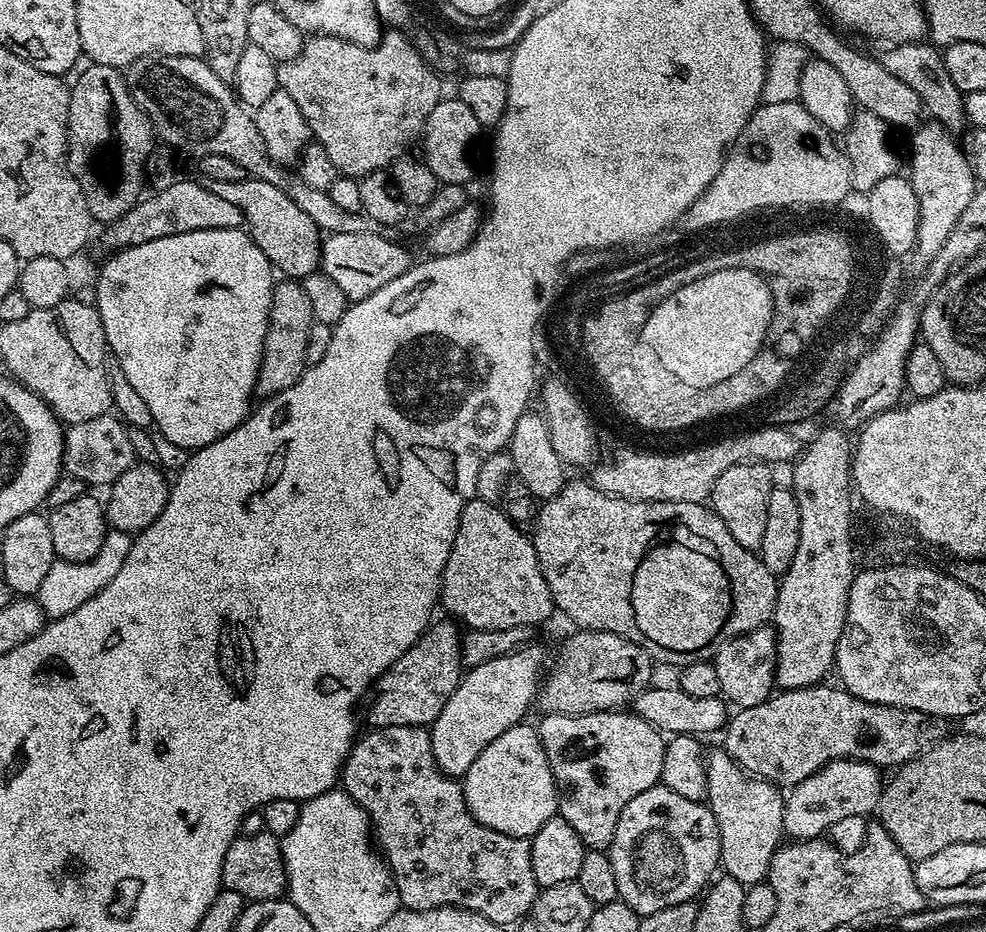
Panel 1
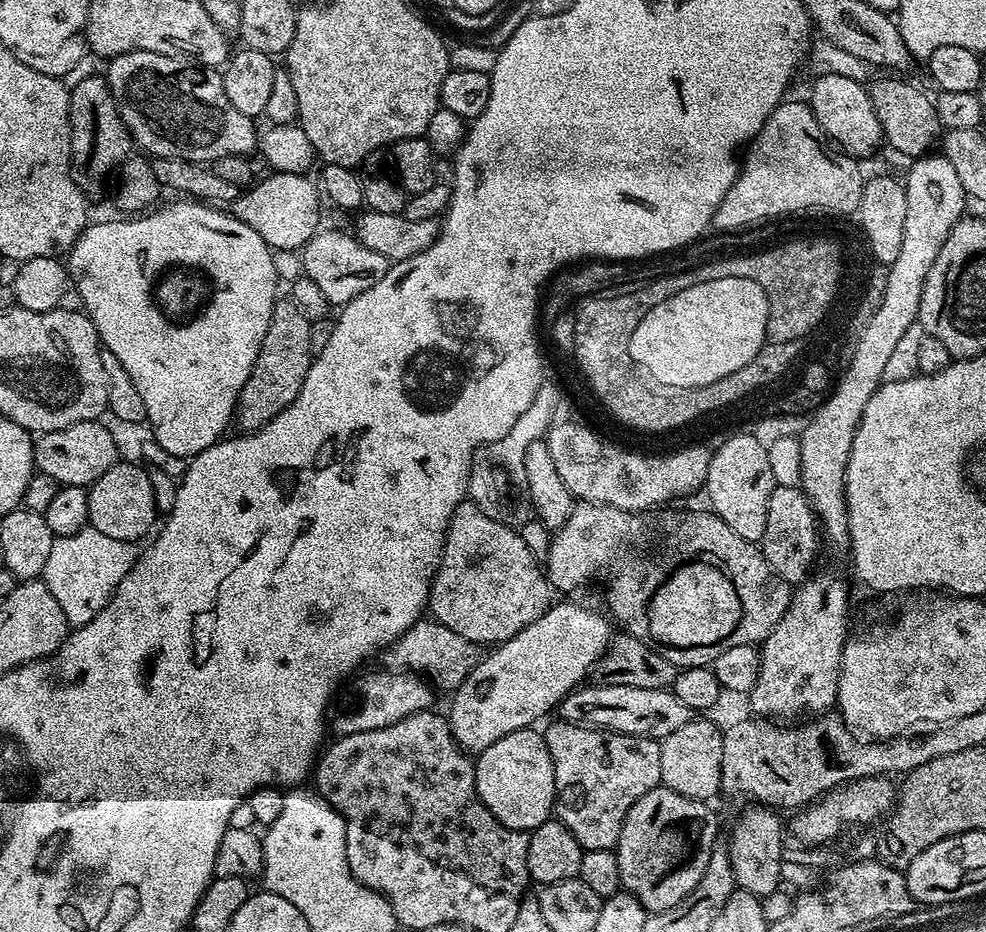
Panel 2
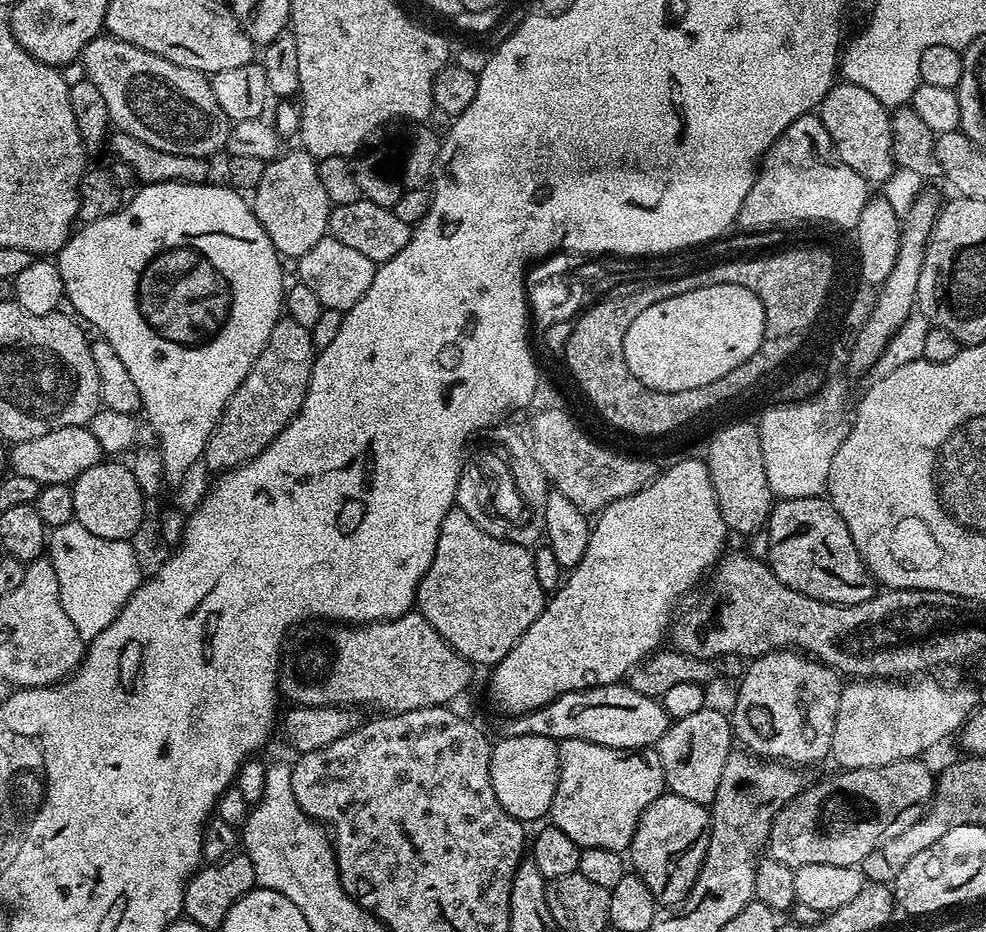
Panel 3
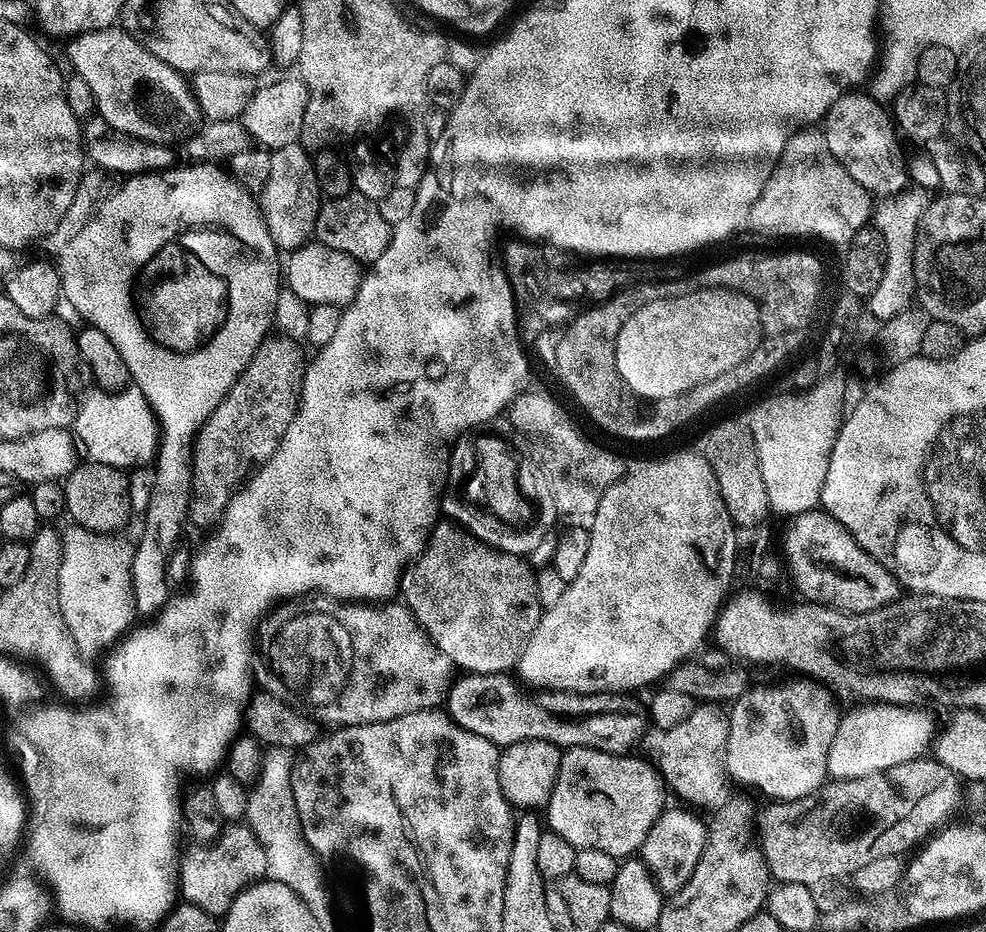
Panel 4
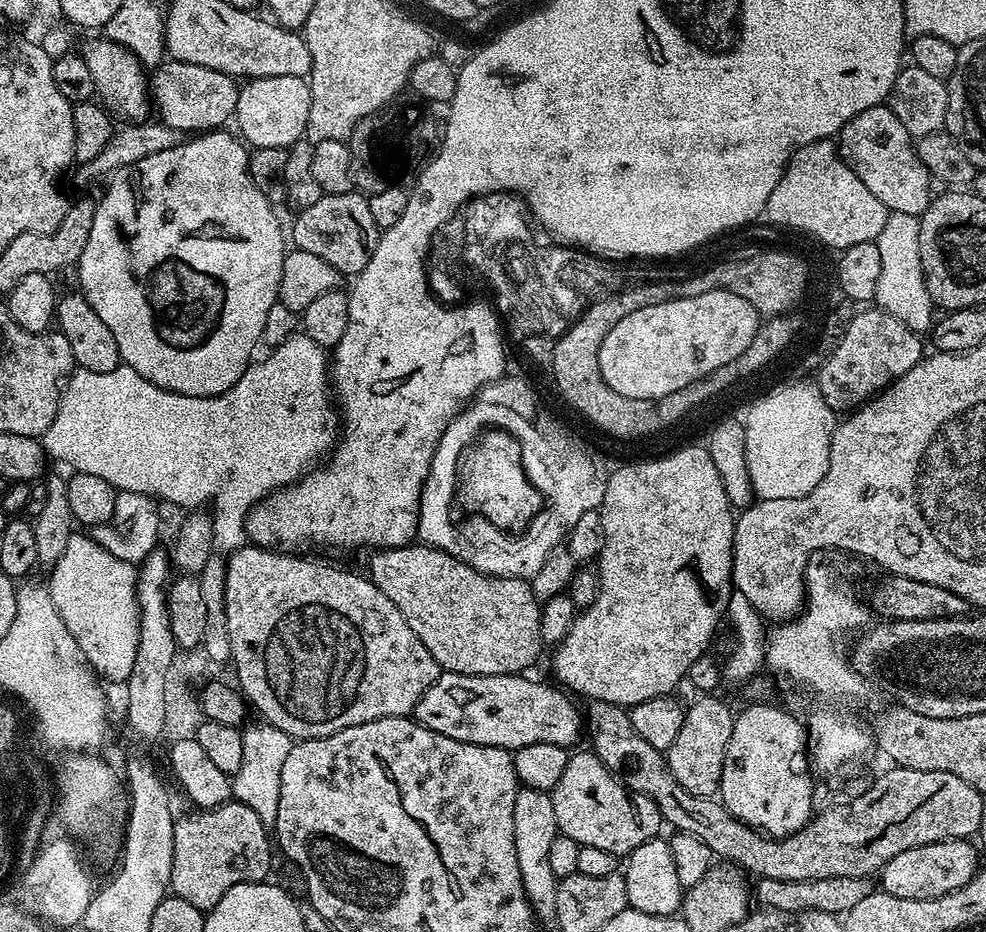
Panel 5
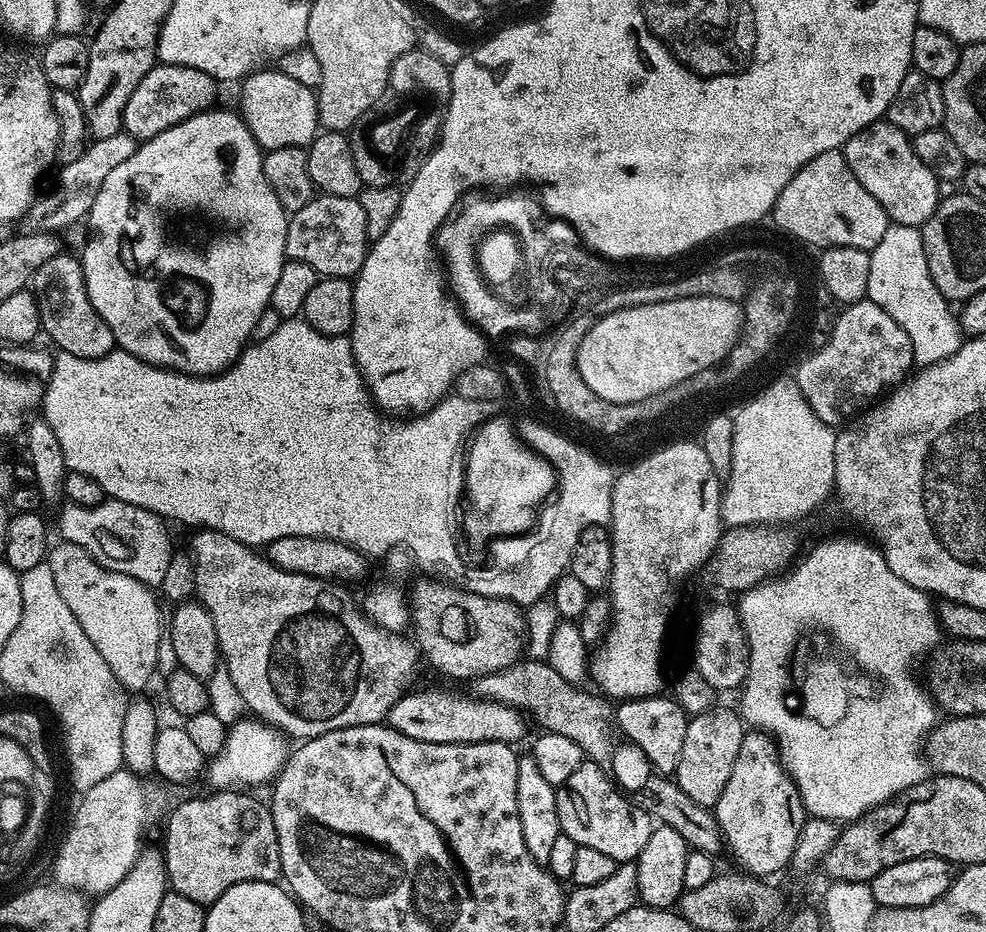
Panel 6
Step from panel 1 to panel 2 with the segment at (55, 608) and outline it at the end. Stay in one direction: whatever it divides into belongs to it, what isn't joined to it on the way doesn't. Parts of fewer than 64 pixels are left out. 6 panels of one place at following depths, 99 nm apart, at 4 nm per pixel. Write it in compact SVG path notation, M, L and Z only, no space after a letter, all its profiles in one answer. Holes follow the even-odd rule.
M85 526L74 534L53 539L42 579L54 598L58 598L58 606L62 606L69 625L79 626L90 622L107 606L122 578L135 566L137 555L138 548L133 541L109 538Z

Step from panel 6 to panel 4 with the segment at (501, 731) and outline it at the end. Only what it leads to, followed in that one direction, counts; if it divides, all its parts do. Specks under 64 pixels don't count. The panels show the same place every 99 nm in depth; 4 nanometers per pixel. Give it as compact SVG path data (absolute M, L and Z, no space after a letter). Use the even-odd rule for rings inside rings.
M464 674L453 683L446 697L446 713L453 723L498 746L545 740L562 750L597 748L624 754L646 728L646 716L628 694L611 692L549 692L529 690L515 684L508 674Z

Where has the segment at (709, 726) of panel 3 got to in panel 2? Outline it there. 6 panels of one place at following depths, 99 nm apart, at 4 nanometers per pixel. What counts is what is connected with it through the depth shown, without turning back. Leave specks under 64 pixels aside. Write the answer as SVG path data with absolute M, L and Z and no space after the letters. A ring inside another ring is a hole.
M694 718L660 741L660 784L686 798L712 802L722 792L720 779L724 733L721 725L708 719L712 718Z

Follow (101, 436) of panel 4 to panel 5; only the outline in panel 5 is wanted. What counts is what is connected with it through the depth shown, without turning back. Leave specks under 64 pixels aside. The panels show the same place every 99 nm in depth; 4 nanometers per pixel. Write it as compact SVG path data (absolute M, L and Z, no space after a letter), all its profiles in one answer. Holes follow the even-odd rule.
M297 334L286 338L282 346L271 349L265 360L257 359L249 364L242 378L230 390L226 390L217 396L187 396L171 392L165 388L154 386L138 370L134 370L129 364L120 363L114 370L99 373L98 370L86 370L77 367L60 394L60 405L58 414L54 414L54 422L50 422L50 430L46 430L42 437L42 447L49 457L56 460L65 460L72 472L95 474L98 478L104 478L106 482L117 488L117 491L138 492L151 496L159 501L166 501L178 506L186 506L185 509L192 510L204 506L204 502L210 502L210 515L212 517L212 533L214 542L213 551L217 553L230 554L247 545L247 516L253 505L262 502L268 496L295 483L305 472L312 471L335 449L338 443L338 408L334 403L334 392L330 387L330 356L325 349L318 346L310 337Z

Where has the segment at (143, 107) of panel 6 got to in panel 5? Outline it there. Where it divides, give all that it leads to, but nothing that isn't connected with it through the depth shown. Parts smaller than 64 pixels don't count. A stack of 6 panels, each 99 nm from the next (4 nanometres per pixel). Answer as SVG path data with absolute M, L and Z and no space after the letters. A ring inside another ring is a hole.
M171 58L165 59L150 76L151 103L159 123L181 134L199 134L220 130L233 119L241 85L235 79L206 66L194 66ZM157 71L157 72L156 72Z

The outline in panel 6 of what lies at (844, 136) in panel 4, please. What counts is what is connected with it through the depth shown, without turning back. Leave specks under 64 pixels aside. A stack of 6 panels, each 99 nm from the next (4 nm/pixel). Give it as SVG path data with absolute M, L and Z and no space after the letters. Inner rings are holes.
M887 122L866 126L845 142L842 151L850 170L854 170L854 178L858 178L874 198L878 198L891 223L920 228L940 205L941 185L926 162L922 162L912 149L908 133L898 130L898 126Z

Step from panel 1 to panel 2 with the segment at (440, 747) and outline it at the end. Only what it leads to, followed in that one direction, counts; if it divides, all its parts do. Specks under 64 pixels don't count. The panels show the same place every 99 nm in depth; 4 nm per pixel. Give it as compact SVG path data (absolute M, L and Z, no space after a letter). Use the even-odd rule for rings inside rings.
M553 603L514 638L495 645L489 656L481 655L466 682L451 693L452 705L446 709L448 725L461 748L469 754L484 752L498 738L533 727L535 720L542 719L568 693L581 687L614 639L613 625L601 612L584 604Z

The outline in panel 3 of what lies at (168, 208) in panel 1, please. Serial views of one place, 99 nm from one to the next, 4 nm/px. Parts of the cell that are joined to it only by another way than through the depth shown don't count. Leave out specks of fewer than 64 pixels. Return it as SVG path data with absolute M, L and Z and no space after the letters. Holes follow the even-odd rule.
M302 148L287 152L265 165L250 203L277 252L287 259L298 260L327 235L332 205L318 178L316 158Z

